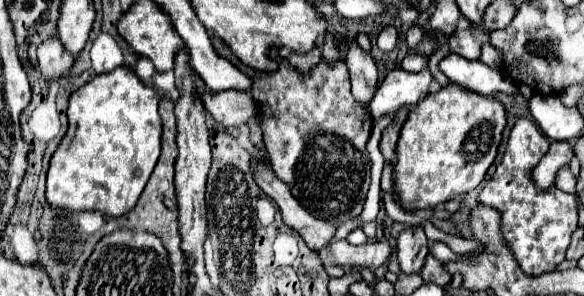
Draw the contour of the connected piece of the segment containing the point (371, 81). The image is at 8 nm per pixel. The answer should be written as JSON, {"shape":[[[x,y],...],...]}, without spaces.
{"shape":[[[353,41],[349,45],[349,53],[347,53],[347,67],[349,67],[349,75],[351,75],[351,85],[353,85],[353,97],[355,101],[369,111],[369,103],[375,97],[377,91],[377,67],[375,61],[369,53],[365,53],[357,41]]]}

